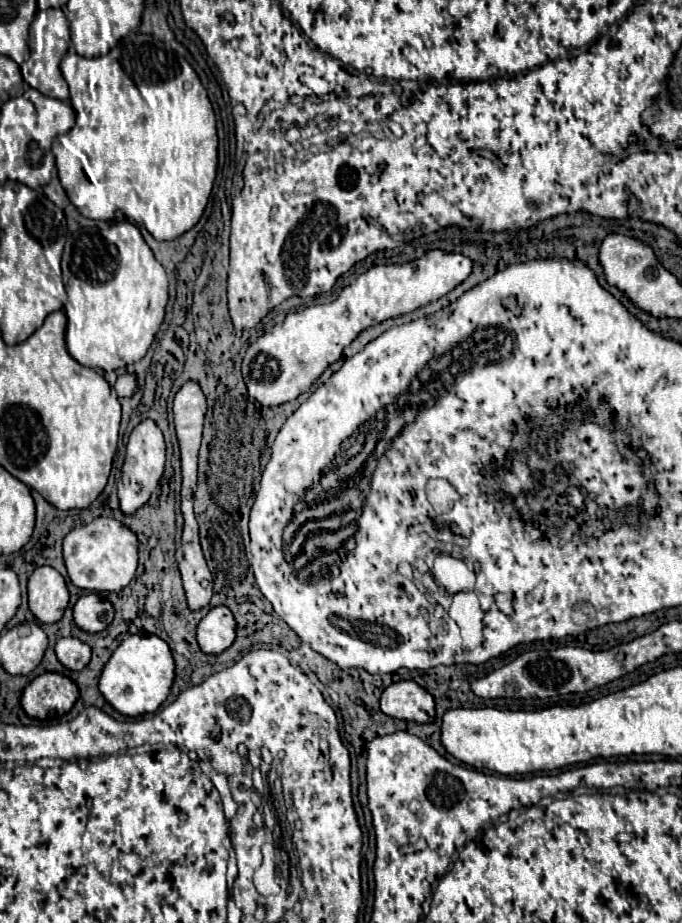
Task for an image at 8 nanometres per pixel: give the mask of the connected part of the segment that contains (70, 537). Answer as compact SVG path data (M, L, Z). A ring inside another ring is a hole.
M95 518L93 522L73 528L63 540L63 560L71 582L81 590L119 592L137 570L137 536L115 518Z

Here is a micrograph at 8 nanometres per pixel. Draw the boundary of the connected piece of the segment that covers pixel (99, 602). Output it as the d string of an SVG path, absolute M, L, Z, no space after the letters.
M101 594L81 596L73 606L73 622L79 630L101 632L113 620L113 606Z

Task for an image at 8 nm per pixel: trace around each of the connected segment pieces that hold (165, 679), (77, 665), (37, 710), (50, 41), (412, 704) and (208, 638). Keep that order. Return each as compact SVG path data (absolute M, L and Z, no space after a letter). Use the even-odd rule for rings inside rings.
M135 634L125 638L103 666L99 676L99 692L123 716L135 718L151 714L167 698L173 684L173 670L175 664L167 642L155 634Z
M61 638L55 646L55 654L65 668L81 672L91 658L91 648L79 638Z
M45 672L25 686L21 696L21 706L27 716L47 720L51 712L53 718L67 714L77 698L79 690L75 682L71 682L61 674Z
M49 8L37 12L37 16L35 16L35 20L33 20L29 29L28 46L30 56L20 66L25 82L45 96L51 96L51 98L57 98L57 100L67 100L69 88L67 88L65 78L61 76L59 62L69 48L69 24L67 24L67 18L65 18L61 9Z
M411 680L393 682L381 694L381 710L387 716L411 722L431 722L435 716L433 696Z
M227 606L211 608L197 626L197 642L205 654L221 654L235 640L235 618Z

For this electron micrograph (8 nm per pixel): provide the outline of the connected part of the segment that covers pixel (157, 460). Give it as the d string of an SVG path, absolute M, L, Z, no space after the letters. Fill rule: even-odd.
M143 420L129 436L125 462L121 470L121 484L117 486L119 492L119 508L125 516L133 516L141 506L145 506L155 492L165 466L165 440L161 430L153 420Z

